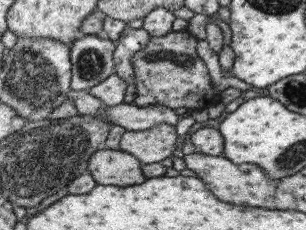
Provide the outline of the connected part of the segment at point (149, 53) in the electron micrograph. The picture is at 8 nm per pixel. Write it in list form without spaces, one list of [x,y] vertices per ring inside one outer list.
[[[188,30],[164,37],[151,36],[148,45],[132,55],[131,62],[136,86],[133,104],[138,107],[162,105],[172,110],[184,107],[193,111],[221,102],[221,94],[214,91],[206,64],[196,54],[196,37]]]

